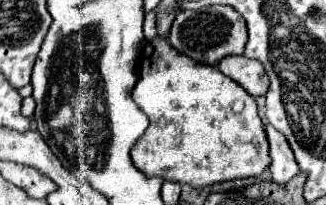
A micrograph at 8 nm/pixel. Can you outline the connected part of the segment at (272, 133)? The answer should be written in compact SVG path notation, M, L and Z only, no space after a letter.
M266 123L266 135L268 135L268 143L270 143L270 157L272 157L272 165L270 165L272 179L274 179L274 183L286 185L294 177L298 177L300 167L294 159L294 153L290 149L286 137L280 131L276 131L270 123Z

